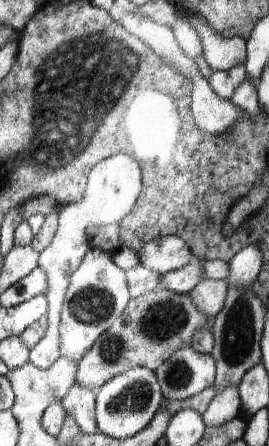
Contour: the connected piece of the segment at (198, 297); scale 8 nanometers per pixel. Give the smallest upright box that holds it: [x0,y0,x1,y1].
[189,279,229,317]

